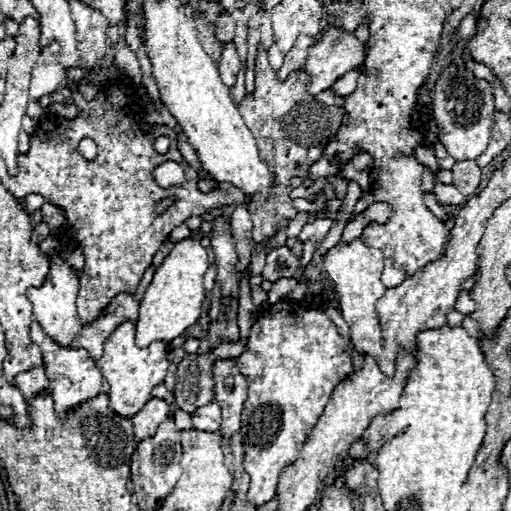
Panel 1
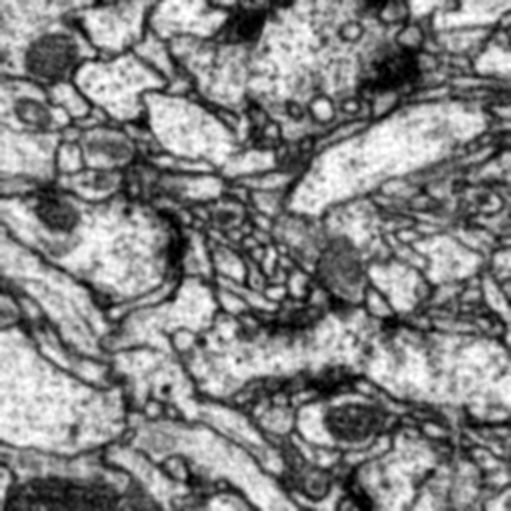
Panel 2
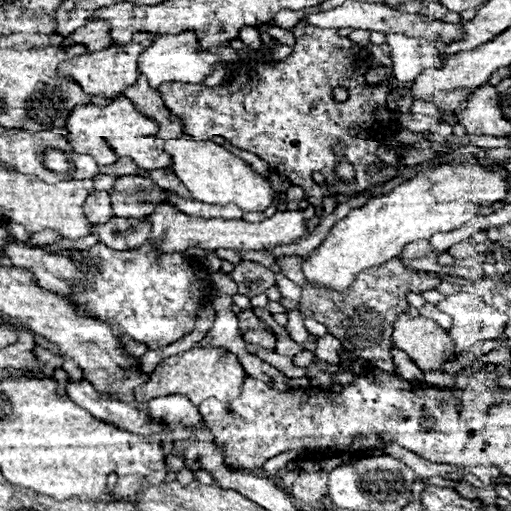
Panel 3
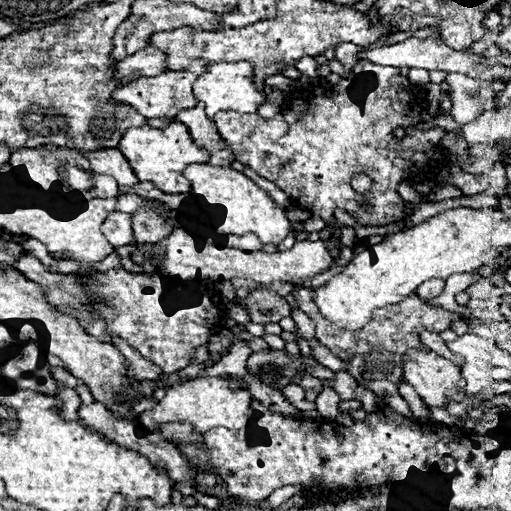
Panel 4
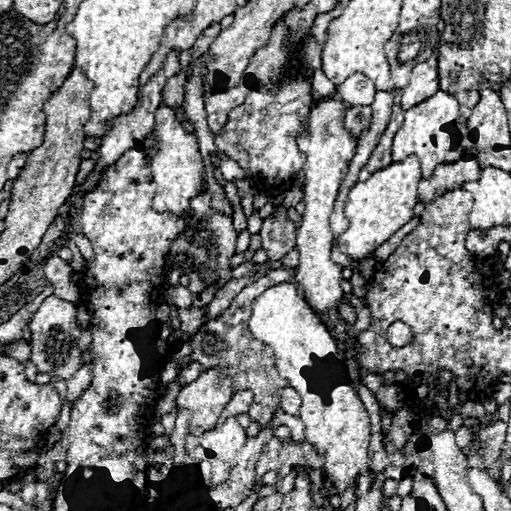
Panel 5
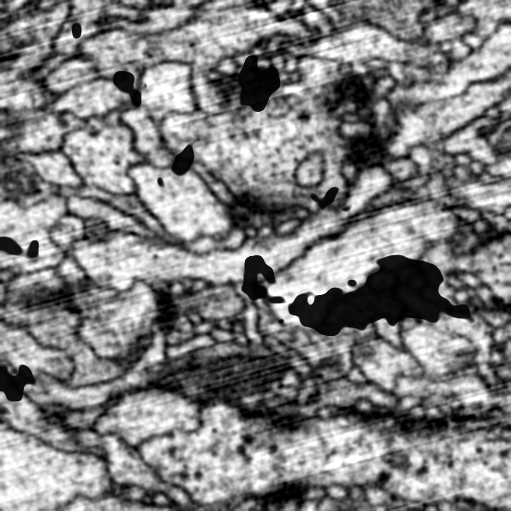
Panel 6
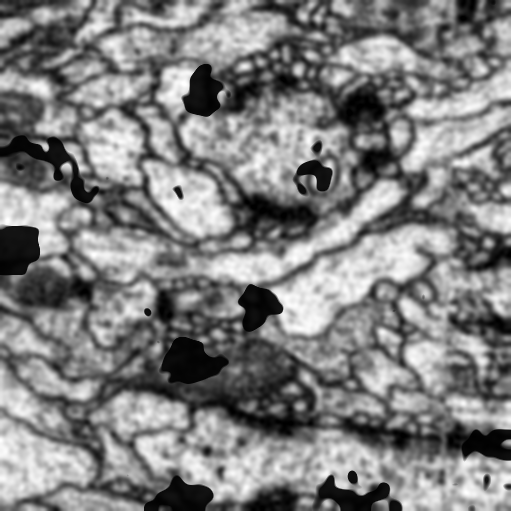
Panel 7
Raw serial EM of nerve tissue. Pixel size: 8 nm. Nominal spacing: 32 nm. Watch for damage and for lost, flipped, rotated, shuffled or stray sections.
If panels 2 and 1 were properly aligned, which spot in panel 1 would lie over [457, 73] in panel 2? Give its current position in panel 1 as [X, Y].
[123, 39]

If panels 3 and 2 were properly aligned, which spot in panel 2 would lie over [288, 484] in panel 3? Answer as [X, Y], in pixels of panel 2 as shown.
[257, 418]

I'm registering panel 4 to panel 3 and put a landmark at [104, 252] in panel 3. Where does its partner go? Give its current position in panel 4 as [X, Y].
[121, 273]

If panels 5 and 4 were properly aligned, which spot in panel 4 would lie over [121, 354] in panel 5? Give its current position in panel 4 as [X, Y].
[387, 459]

